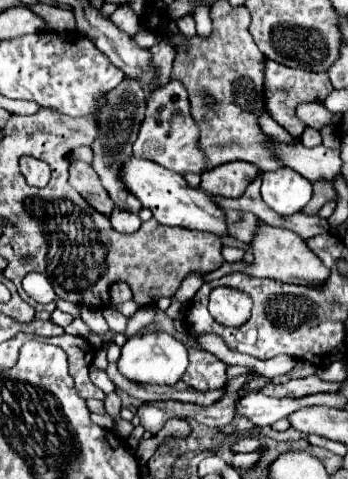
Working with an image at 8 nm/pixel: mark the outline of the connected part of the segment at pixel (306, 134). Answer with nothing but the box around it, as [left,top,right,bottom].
[301,128,321,146]

